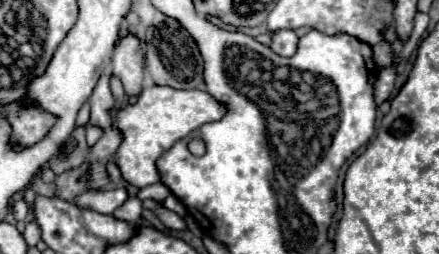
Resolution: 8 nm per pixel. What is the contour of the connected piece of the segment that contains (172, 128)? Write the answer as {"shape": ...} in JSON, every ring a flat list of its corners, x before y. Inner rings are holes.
{"shape":[[148,87,142,89,138,101,118,113,118,129,124,133,122,147,118,149,116,163,124,175,124,179,136,187,148,187,160,181,160,173,156,169,158,157,168,151,176,141,184,139,194,129,202,127,210,121,220,121,226,115,228,107,216,101,208,91,190,89,178,91,172,87]]}

